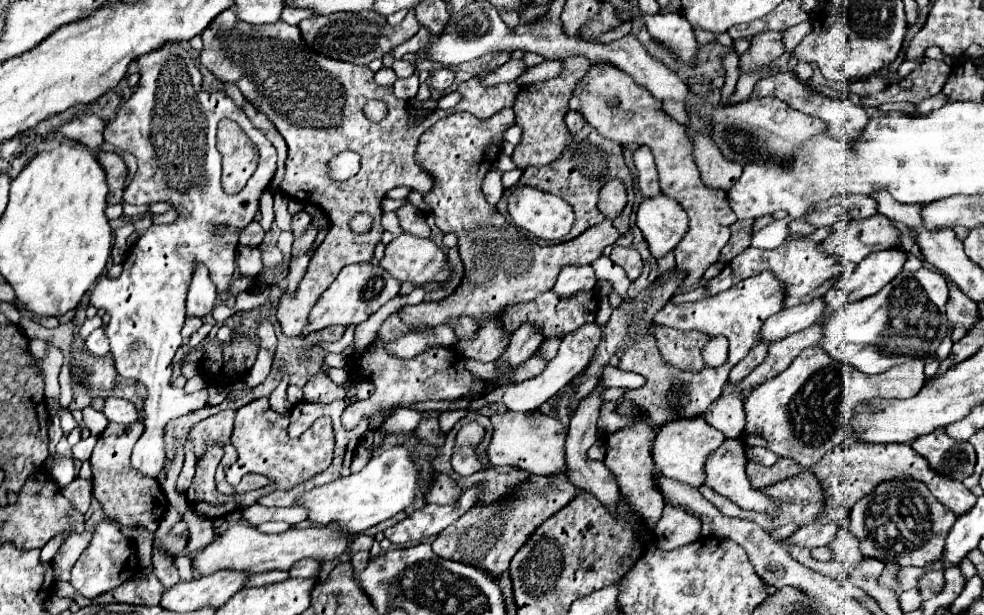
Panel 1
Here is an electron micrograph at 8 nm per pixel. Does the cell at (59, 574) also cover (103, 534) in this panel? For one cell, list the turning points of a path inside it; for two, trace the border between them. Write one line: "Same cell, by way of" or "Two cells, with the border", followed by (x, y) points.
Two cells, with the border (69, 582), (71, 580), (72, 568), (78, 561), (80, 554), (89, 544), (91, 533)

